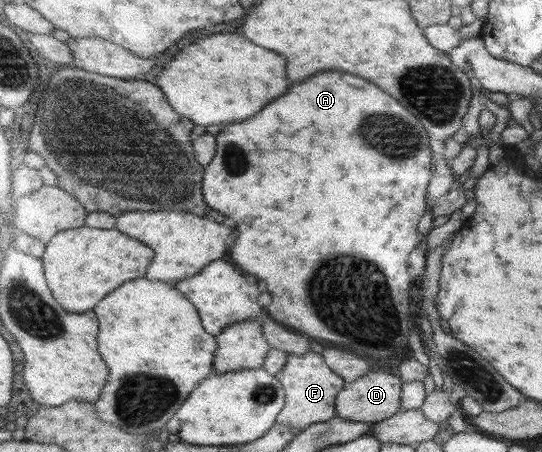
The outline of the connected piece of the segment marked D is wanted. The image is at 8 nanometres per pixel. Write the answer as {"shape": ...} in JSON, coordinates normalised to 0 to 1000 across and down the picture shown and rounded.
{"shape":[[[683,821],[640,856],[622,878],[622,923],[653,934],[697,936],[742,909],[745,843],[712,821]]]}

